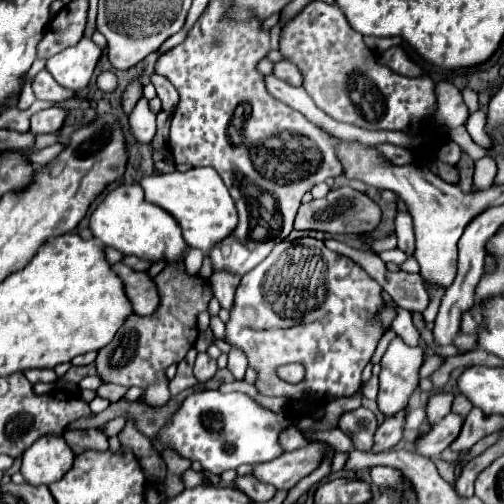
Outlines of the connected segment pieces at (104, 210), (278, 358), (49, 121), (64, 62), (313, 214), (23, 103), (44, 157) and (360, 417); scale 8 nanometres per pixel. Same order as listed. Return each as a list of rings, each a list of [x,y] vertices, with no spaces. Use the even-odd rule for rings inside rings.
[[[120,184],[118,188],[114,188],[92,212],[90,232],[104,246],[112,246],[124,254],[134,254],[154,262],[160,258],[178,262],[182,258],[182,252],[186,250],[186,242],[182,242],[182,232],[178,232],[174,218],[162,212],[162,208],[146,202],[144,192],[138,184]]]
[[[282,240],[258,266],[242,276],[230,310],[230,320],[226,322],[226,342],[240,348],[248,358],[248,366],[256,370],[258,378],[254,386],[258,394],[288,398],[292,418],[300,418],[324,398],[342,398],[358,392],[362,370],[370,362],[378,340],[384,334],[382,324],[376,320],[376,314],[384,304],[382,292],[382,286],[358,264],[328,250],[322,240]],[[294,362],[306,368],[306,378],[300,384],[288,384],[276,376],[276,366]]]
[[[52,106],[52,108],[40,110],[38,114],[32,116],[30,130],[34,134],[50,134],[50,132],[56,132],[56,130],[62,128],[66,116],[68,116],[68,110],[66,108],[60,108],[60,106]]]
[[[84,36],[76,46],[70,46],[52,56],[46,64],[46,70],[60,86],[80,92],[88,86],[100,56],[102,50],[90,38]]]
[[[344,186],[330,190],[330,196],[322,200],[312,200],[308,204],[302,204],[294,220],[294,230],[318,230],[328,234],[370,234],[378,228],[380,218],[382,210],[374,200],[370,200],[366,194],[350,186]]]
[[[30,78],[30,80],[26,80],[26,82],[24,82],[24,86],[22,86],[22,94],[20,94],[20,98],[18,98],[16,108],[26,110],[26,108],[30,108],[30,106],[32,106],[32,102],[34,102],[34,100],[36,100],[36,96],[34,96],[34,92],[32,92],[32,78]]]
[[[56,143],[52,146],[46,147],[35,154],[30,156],[31,161],[36,166],[43,166],[52,161],[62,150],[64,150],[64,144]]]
[[[358,408],[358,410],[346,412],[340,418],[338,428],[352,438],[356,450],[370,452],[370,444],[374,444],[372,438],[378,428],[378,422],[376,422],[376,416],[368,408]]]

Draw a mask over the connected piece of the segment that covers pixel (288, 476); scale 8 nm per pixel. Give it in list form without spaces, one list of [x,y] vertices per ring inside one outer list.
[[[310,442],[304,448],[284,452],[270,462],[258,464],[254,468],[254,476],[262,482],[276,486],[278,490],[290,490],[300,478],[314,472],[328,452],[330,448],[326,444]]]

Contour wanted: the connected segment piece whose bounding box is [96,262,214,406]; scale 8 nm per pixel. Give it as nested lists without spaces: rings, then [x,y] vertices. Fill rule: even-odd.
[[[184,262],[166,266],[154,282],[160,288],[160,306],[154,316],[136,316],[132,314],[126,324],[118,330],[118,336],[98,352],[96,368],[104,382],[114,382],[122,386],[140,386],[146,390],[142,396],[150,406],[162,406],[170,398],[168,380],[164,370],[170,364],[180,362],[198,338],[198,314],[208,310],[208,302],[214,292],[206,278],[200,274],[192,276],[186,272]]]

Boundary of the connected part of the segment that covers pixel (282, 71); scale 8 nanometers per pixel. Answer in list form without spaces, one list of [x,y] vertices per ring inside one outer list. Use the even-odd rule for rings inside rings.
[[[288,60],[274,64],[274,76],[292,84],[292,86],[302,86],[302,72],[298,70],[298,66],[294,66]]]

